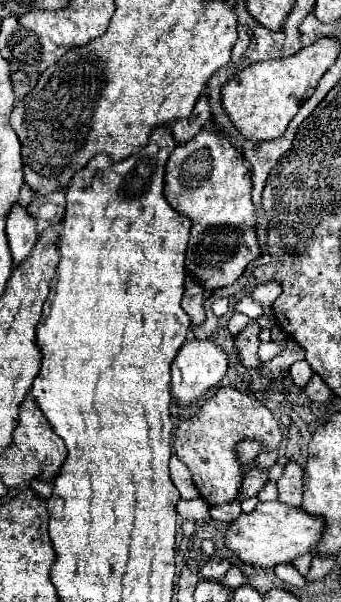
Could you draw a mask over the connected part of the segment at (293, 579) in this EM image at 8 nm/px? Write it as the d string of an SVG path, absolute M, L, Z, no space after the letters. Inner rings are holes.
M280 564L274 568L274 572L288 586L304 586L306 584L306 578L292 564Z

